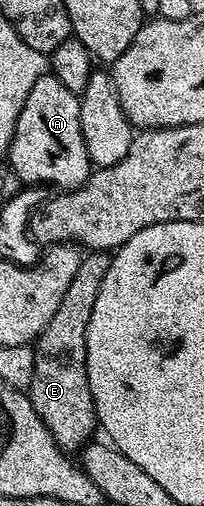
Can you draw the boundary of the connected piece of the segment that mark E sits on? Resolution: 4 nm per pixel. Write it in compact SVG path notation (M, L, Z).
M104 250L83 257L80 268L76 268L76 276L72 276L72 284L68 284L68 292L64 292L64 300L60 300L60 308L56 308L56 316L48 320L44 332L33 343L34 367L28 395L37 416L63 452L81 451L99 429L86 375L86 329L88 320L92 320L92 308L110 267L110 259L111 255Z

